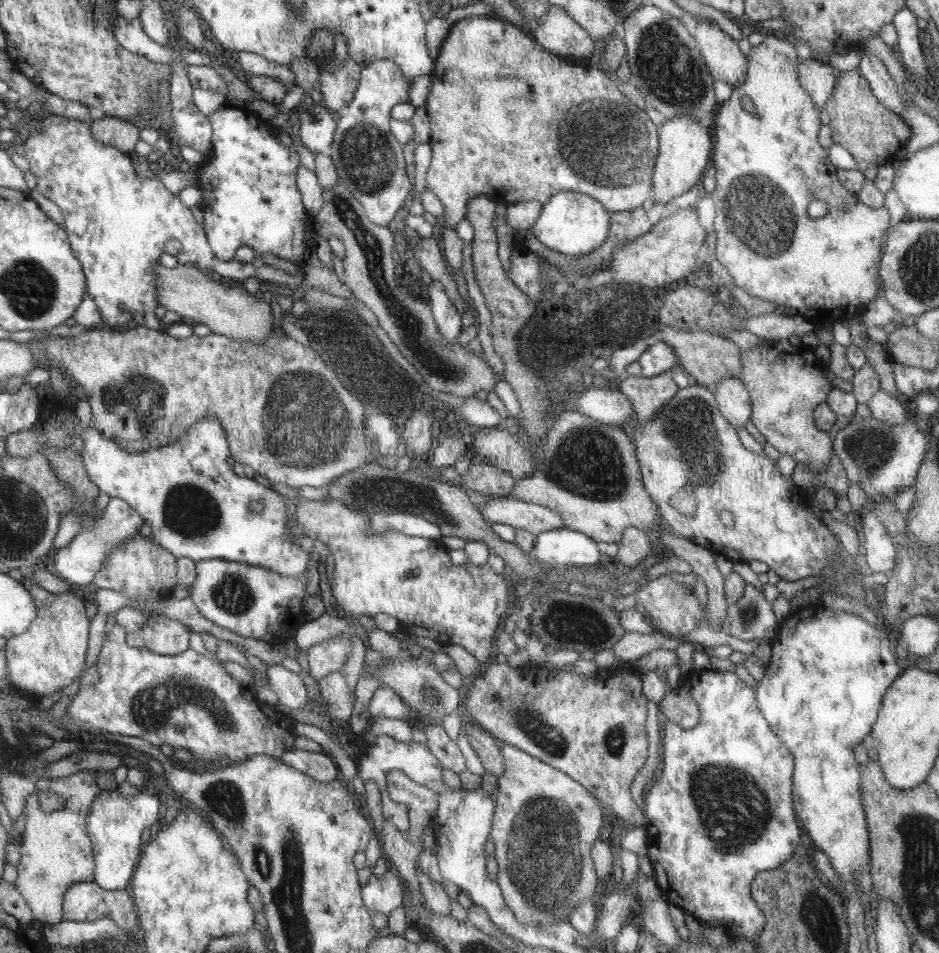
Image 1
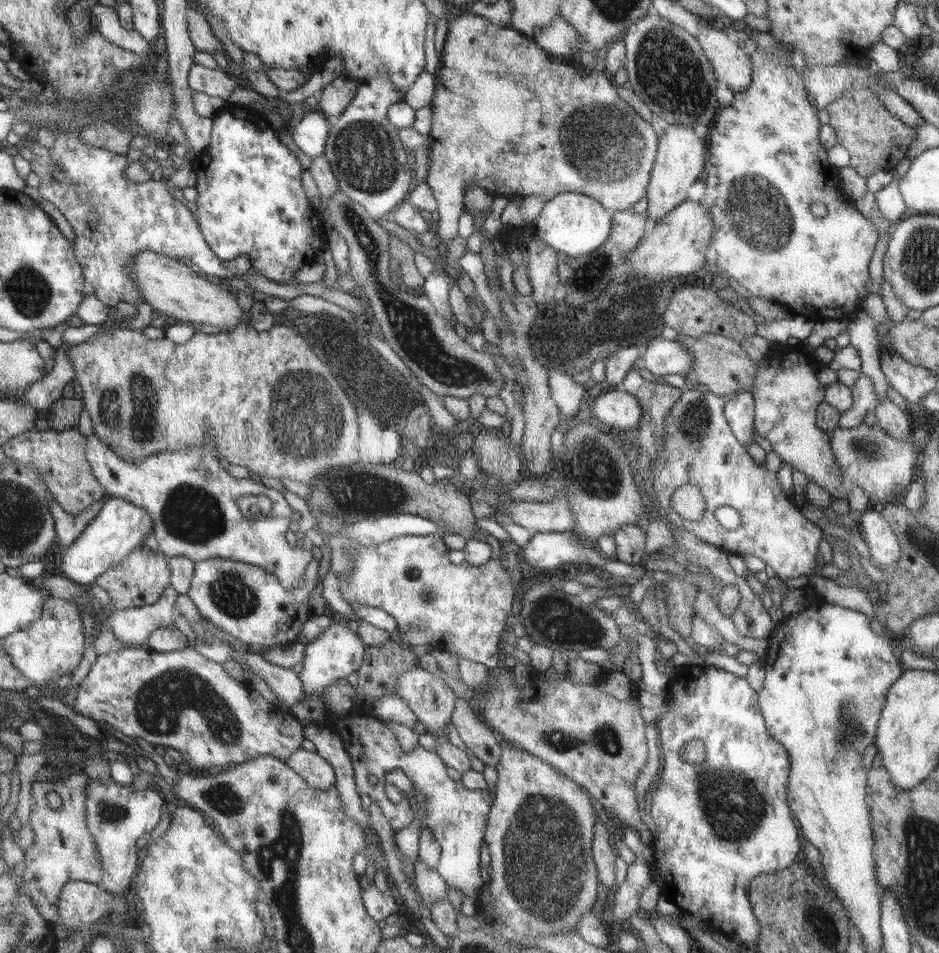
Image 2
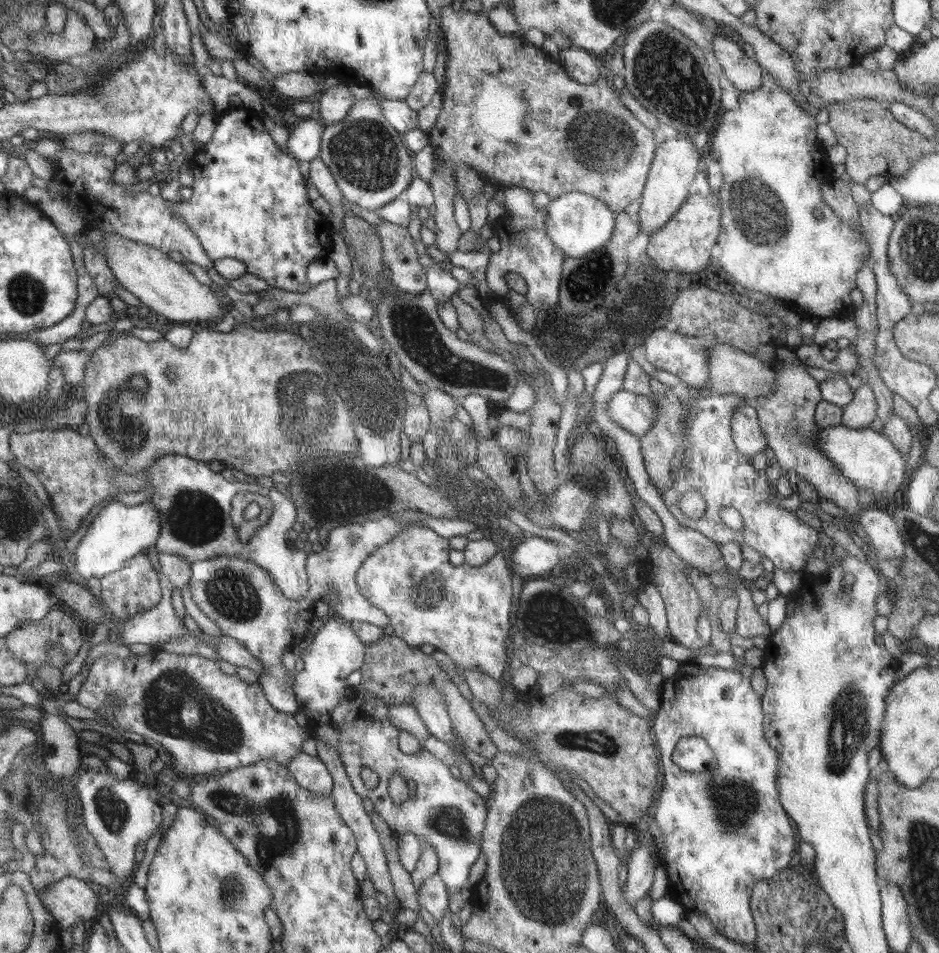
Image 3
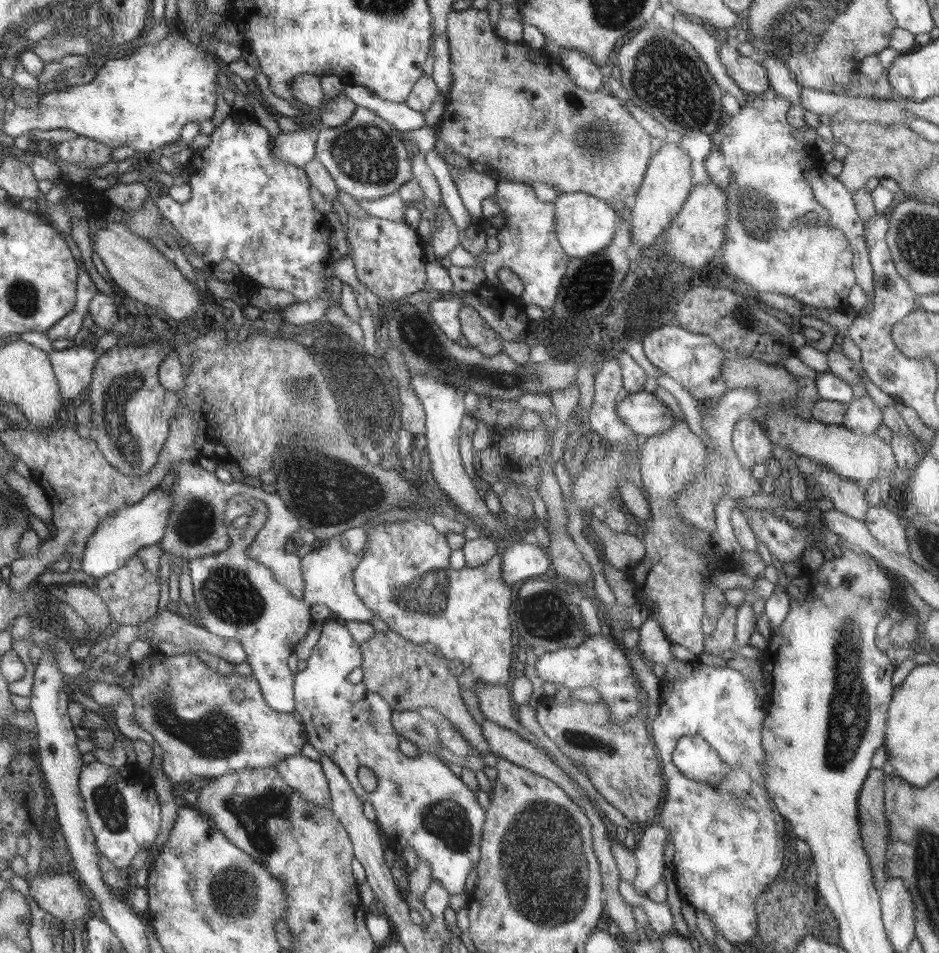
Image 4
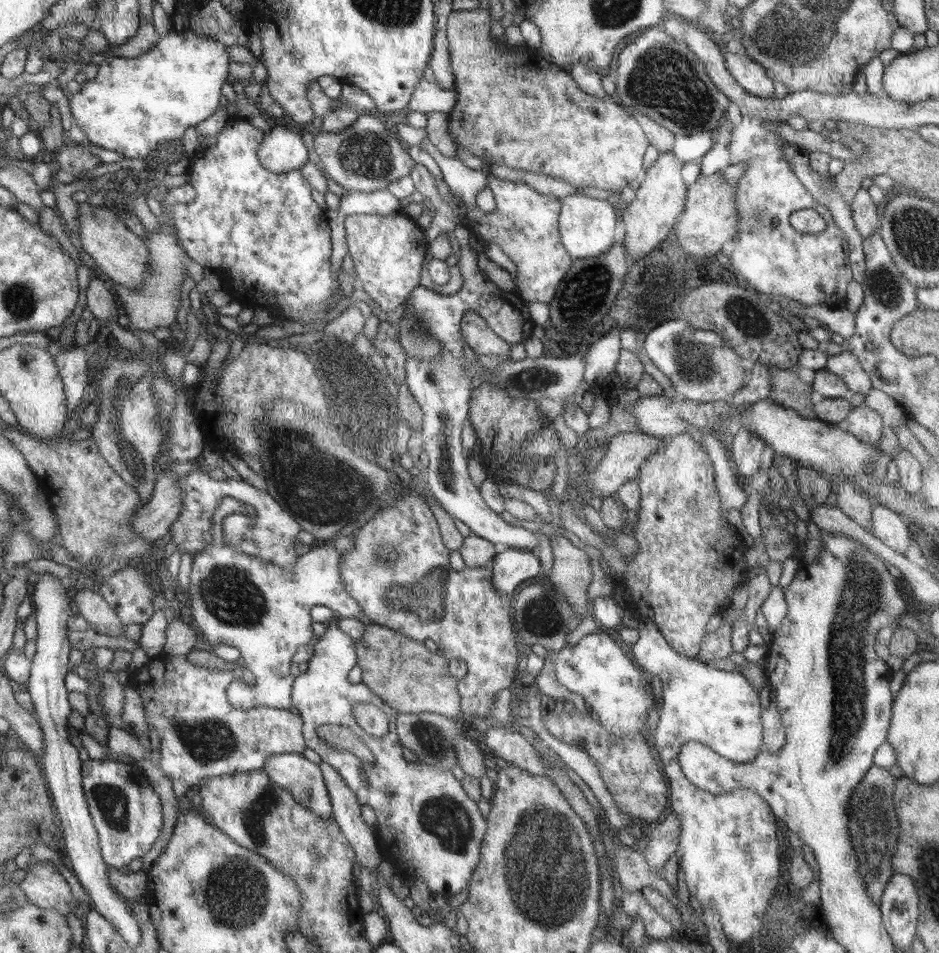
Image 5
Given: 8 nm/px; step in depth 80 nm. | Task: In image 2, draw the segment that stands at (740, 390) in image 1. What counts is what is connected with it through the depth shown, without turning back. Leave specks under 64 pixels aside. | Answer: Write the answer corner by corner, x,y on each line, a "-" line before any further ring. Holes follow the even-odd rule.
736,391
724,399
724,414
738,443
754,442
754,398
748,391

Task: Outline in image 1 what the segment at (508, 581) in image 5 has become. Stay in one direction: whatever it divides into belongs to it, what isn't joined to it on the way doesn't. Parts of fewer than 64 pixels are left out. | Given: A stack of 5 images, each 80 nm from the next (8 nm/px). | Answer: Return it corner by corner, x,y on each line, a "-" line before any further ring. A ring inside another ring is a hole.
565,526
536,535
533,549
532,556
538,563
552,567
588,564
591,569
599,567
603,551
597,540

